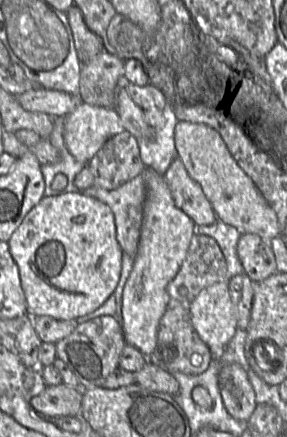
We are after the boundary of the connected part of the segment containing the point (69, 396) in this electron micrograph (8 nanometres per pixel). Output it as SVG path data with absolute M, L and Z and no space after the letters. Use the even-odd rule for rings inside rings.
M61 383L46 386L40 394L32 397L30 405L45 416L80 416L82 399L82 389Z

